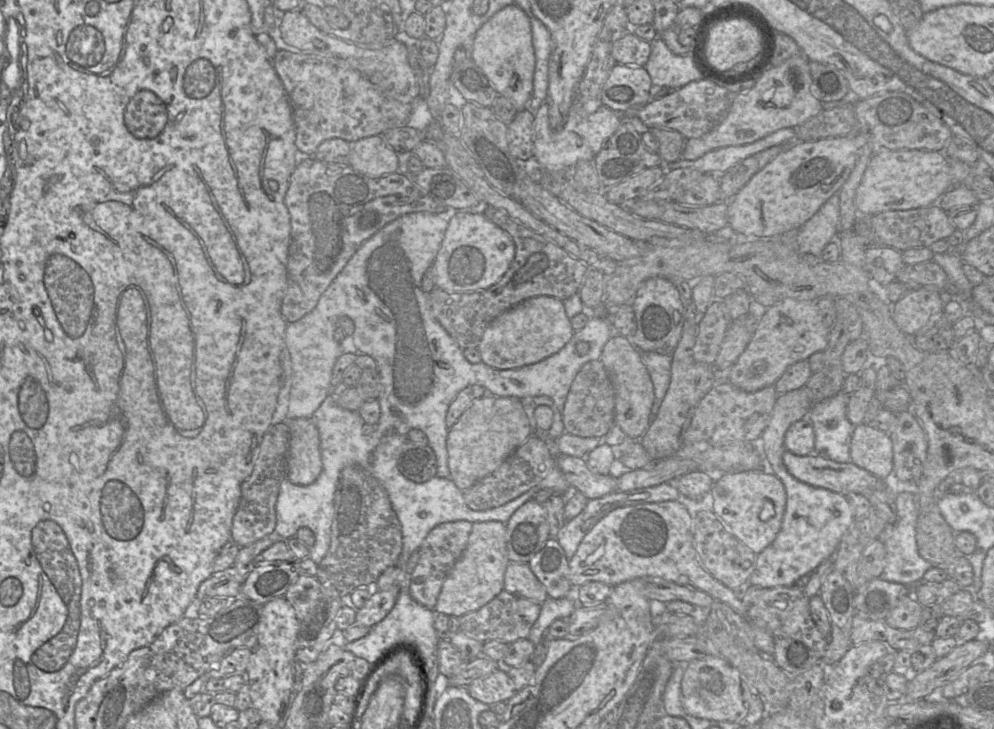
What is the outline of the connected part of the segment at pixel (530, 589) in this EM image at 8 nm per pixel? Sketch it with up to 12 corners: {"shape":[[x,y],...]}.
{"shape":[[510,562],[504,590],[541,604],[548,597],[528,563]]}

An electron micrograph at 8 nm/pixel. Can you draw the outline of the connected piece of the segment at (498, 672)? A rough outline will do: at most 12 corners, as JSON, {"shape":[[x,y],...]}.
{"shape":[[505,667],[474,681],[467,690],[486,704],[516,693]]}

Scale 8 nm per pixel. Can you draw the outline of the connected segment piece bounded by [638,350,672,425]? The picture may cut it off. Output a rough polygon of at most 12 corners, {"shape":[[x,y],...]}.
{"shape":[[638,350],[654,386],[653,423],[667,393],[671,355]]}

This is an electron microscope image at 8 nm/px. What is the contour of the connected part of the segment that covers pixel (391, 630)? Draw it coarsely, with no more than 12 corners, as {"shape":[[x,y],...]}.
{"shape":[[405,573],[396,604],[365,637],[343,649],[371,667],[409,652],[423,674],[422,710],[447,679],[438,670],[435,612],[409,594]]}

